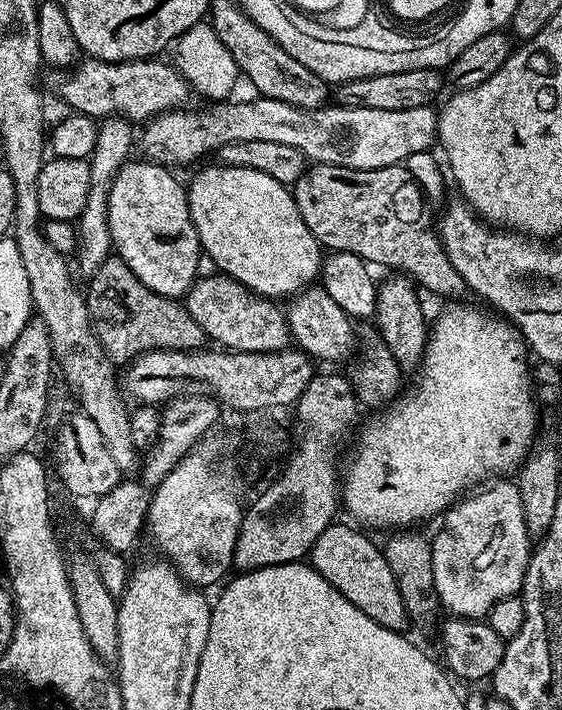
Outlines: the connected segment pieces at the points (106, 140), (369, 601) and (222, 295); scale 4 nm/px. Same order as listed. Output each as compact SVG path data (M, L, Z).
M122 116L103 117L99 123L98 138L95 139L95 150L89 156L90 164L90 191L86 196L86 205L82 214L76 221L78 266L85 276L91 276L96 272L112 252L112 239L109 232L109 192L118 170L131 157L130 150L134 148L135 131L133 125Z
M334 522L322 530L322 534L318 534L318 542L314 542L310 553L312 568L318 570L318 574L322 574L322 578L326 578L326 582L330 582L330 586L342 594L342 598L350 598L350 602L354 602L362 614L390 630L404 632L409 627L410 617L406 606L402 606L402 594L398 594L398 582L394 582L394 572L386 562L383 547L375 544L367 536L367 531L351 523L340 523Z
M216 272L214 276L199 277L193 284L188 295L184 298L185 308L190 310L191 317L198 322L207 339L212 339L219 347L227 351L268 353L283 351L289 347L291 334L288 328L288 320L285 311L278 308L273 299L257 296L255 292L249 291L241 283L223 273Z

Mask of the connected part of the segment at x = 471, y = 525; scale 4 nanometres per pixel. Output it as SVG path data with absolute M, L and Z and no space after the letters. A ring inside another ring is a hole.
M492 478L475 490L460 497L443 513L444 525L440 533L431 537L434 562L434 586L438 590L440 607L456 618L479 620L502 598L517 595L523 589L528 559L532 556L533 543L526 530L526 518L522 510L522 498L515 483L508 478Z

